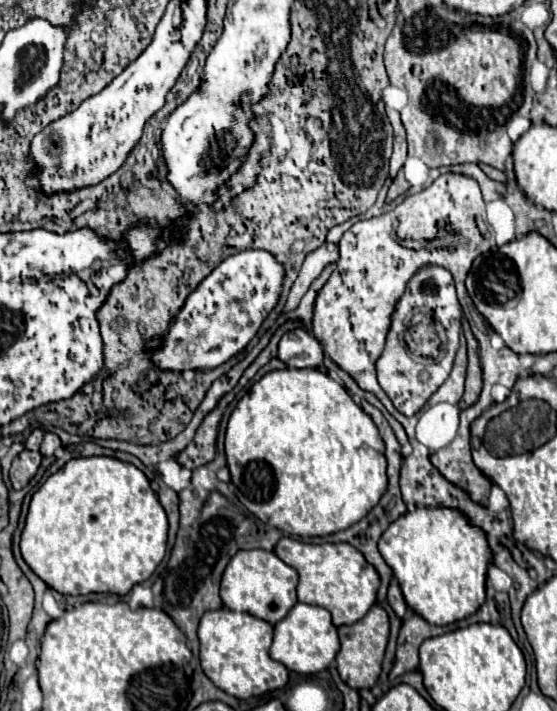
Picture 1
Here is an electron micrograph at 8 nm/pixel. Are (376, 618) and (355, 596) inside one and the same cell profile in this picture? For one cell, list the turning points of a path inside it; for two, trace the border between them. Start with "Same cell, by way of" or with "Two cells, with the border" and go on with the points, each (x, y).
Two cells, with the border (337, 627), (345, 625), (354, 625), (355, 623), (358, 623), (368, 613), (368, 610), (370, 610), (370, 608), (375, 603), (377, 603)

